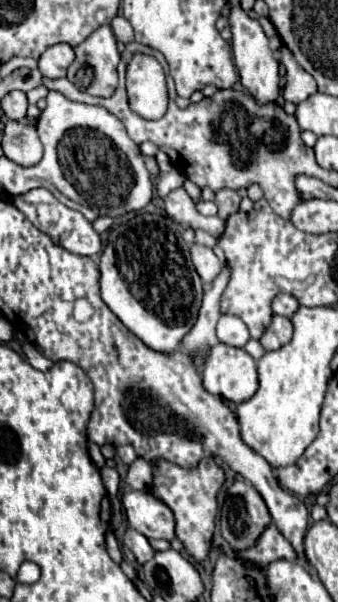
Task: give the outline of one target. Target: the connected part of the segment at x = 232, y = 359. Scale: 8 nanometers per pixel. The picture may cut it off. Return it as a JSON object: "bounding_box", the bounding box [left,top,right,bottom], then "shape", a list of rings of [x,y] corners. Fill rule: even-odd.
{"bounding_box":[203,344,257,404],"shape":[[[217,344],[205,362],[203,386],[235,404],[245,402],[257,392],[257,364],[243,348]]]}

